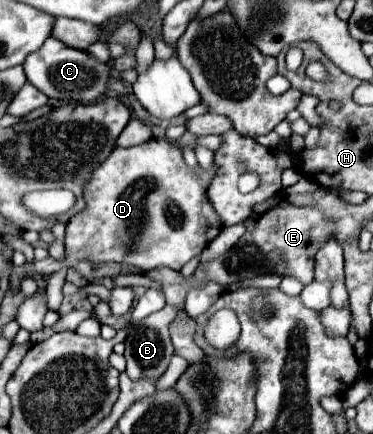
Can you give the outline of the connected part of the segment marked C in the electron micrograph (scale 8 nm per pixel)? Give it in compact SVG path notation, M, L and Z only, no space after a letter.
M47 38L45 44L29 54L23 62L23 70L27 80L37 86L45 96L57 98L63 102L95 102L107 94L107 80L109 80L109 66L99 64L93 56L83 50L69 48L55 38Z

